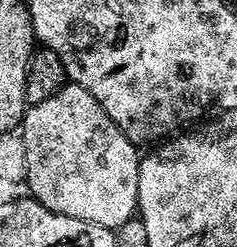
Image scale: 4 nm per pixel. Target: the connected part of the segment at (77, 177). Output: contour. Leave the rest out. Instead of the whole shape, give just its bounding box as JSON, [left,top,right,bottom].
[21,81,141,229]

